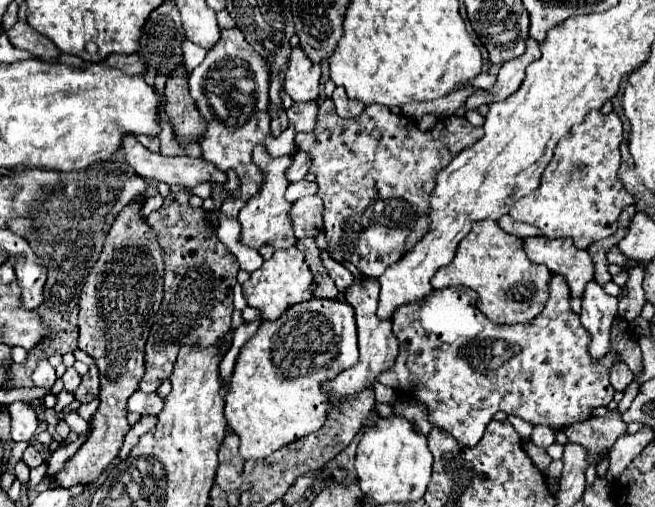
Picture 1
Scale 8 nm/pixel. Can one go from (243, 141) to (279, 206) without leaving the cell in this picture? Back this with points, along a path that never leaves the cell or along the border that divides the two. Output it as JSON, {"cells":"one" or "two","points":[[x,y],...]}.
{"cells":"two","points":[[247,201],[258,192],[263,182],[262,171],[252,160],[254,146],[263,144],[267,148],[267,153],[275,157],[293,155]]}

